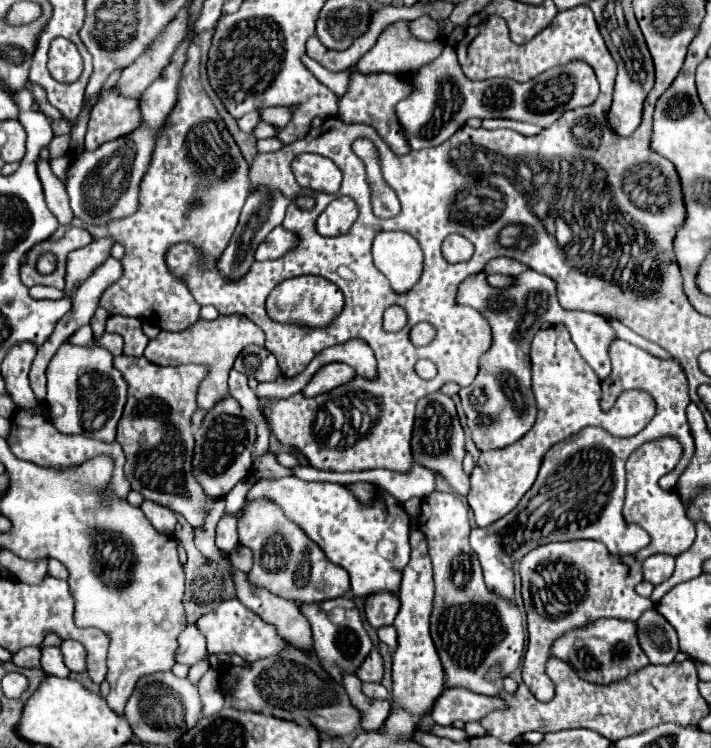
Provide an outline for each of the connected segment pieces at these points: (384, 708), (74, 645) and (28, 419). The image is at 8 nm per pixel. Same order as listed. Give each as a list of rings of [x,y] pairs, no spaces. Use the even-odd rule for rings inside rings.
[[[354,674],[344,676],[344,688],[346,688],[354,708],[360,712],[362,728],[376,732],[386,724],[388,716],[392,714],[392,704],[390,704],[390,700],[374,700],[374,698],[364,696],[360,686],[362,686],[362,682],[358,680],[358,676],[354,676]]]
[[[64,640],[60,644],[62,656],[64,656],[64,664],[68,666],[68,670],[72,672],[84,672],[86,666],[86,650],[80,642],[76,640]]]
[[[42,406],[36,414],[18,410],[14,414],[14,418],[12,418],[12,432],[8,436],[8,444],[10,444],[10,450],[18,458],[40,464],[40,466],[56,468],[56,470],[60,470],[60,468],[76,468],[76,464],[84,464],[84,460],[90,460],[92,456],[100,456],[100,454],[112,456],[116,468],[112,472],[112,484],[108,484],[108,492],[112,492],[112,496],[126,496],[130,492],[130,484],[128,484],[128,480],[124,478],[124,472],[122,472],[122,468],[124,468],[124,452],[122,452],[120,444],[118,442],[106,444],[106,442],[100,442],[100,440],[94,440],[94,438],[88,438],[88,436],[68,436],[68,434],[58,432],[50,422],[48,406]]]

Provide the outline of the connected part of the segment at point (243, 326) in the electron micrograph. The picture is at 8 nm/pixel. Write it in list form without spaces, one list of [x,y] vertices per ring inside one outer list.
[[[218,316],[216,320],[198,320],[190,328],[182,332],[160,332],[144,350],[144,356],[158,366],[178,366],[178,364],[206,364],[208,376],[198,388],[198,408],[210,410],[216,400],[228,394],[228,372],[232,370],[232,362],[248,345],[264,346],[265,334],[244,316]]]

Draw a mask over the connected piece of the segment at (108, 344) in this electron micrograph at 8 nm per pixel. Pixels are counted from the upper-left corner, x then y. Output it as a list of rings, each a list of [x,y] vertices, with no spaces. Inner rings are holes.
[[[104,332],[100,338],[94,338],[94,342],[102,348],[108,348],[108,352],[112,352],[112,356],[120,356],[122,354],[122,338],[118,334],[108,334]]]

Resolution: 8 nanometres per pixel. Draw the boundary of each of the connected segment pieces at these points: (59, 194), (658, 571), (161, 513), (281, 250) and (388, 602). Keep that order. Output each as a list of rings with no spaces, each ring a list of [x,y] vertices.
[[[38,158],[36,160],[36,168],[38,168],[38,178],[44,186],[44,194],[46,194],[46,204],[50,208],[50,212],[58,218],[60,224],[68,224],[72,220],[72,210],[68,206],[68,194],[66,194],[66,188],[62,184],[62,180],[58,180],[52,170],[50,170],[50,164],[48,160],[42,160]]]
[[[655,554],[642,564],[643,578],[654,585],[667,580],[675,568],[675,557],[668,554]]]
[[[144,500],[142,502],[142,512],[146,514],[146,518],[152,522],[152,526],[162,532],[162,534],[168,534],[172,536],[174,534],[174,528],[176,528],[176,514],[156,502],[150,502],[150,500]]]
[[[278,226],[276,230],[270,232],[270,236],[256,248],[256,260],[276,260],[280,256],[284,256],[286,252],[290,252],[290,248],[294,248],[298,244],[298,236],[290,230],[284,230],[282,226]]]
[[[378,592],[376,596],[368,596],[368,600],[364,604],[366,620],[374,628],[392,624],[398,614],[398,608],[400,608],[400,600],[396,596],[392,596],[390,592]]]

